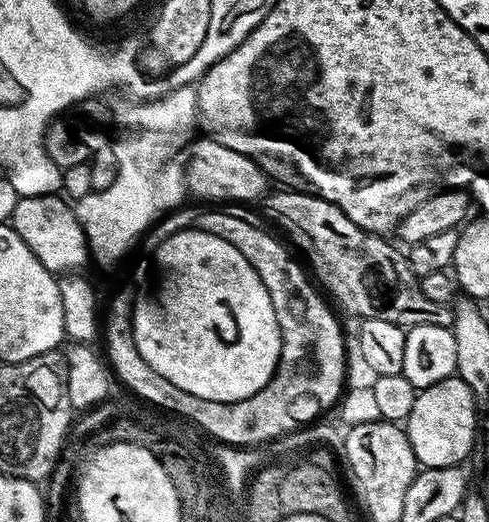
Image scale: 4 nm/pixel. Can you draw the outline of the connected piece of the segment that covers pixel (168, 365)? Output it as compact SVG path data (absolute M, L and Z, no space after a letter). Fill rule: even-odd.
M197 227L182 229L176 235L164 239L164 243L160 243L160 247L153 257L152 281L154 277L154 286L143 297L141 294L134 303L136 347L140 351L140 355L144 355L144 363L148 363L148 367L152 367L152 371L164 375L164 379L168 379L168 383L176 383L176 387L180 387L180 391L188 391L188 395L196 395L202 401L232 403L256 395L256 391L264 388L268 379L272 379L272 375L276 371L282 340L280 339L280 323L276 323L276 311L272 307L268 287L264 287L264 283L260 279L260 275L256 275L252 263L248 263L248 259L244 259L244 255L240 255L240 251L236 251L236 247L232 247L232 243Z

